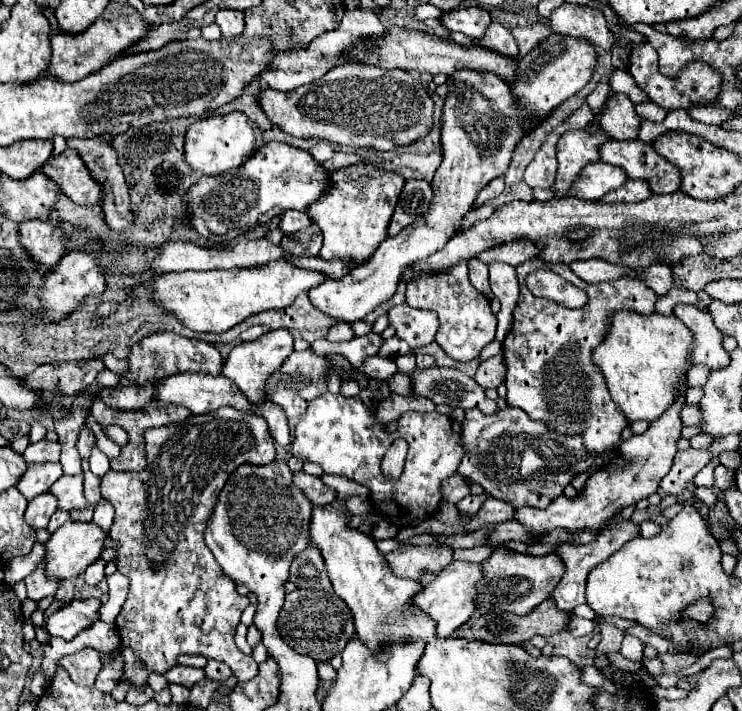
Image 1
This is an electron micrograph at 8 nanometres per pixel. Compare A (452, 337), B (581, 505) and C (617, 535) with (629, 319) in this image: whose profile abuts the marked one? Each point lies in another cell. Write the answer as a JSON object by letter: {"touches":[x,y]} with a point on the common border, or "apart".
{"A":"apart","B":{"touches":[666,410]},"C":"apart"}

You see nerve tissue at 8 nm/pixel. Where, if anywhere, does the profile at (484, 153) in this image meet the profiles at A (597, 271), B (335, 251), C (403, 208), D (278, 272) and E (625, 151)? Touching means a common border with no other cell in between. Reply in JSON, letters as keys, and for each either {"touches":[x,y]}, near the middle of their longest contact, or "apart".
{"A":"apart","B":{"touches":[371,255]},"C":{"touches":[418,216]},"D":{"touches":[317,285]},"E":"apart"}

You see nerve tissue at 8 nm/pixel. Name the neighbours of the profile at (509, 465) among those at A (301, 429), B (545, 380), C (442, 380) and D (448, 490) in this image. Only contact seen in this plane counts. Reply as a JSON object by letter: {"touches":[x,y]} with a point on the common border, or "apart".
{"A":{"touches":[463,450]},"B":{"touches":[560,434]},"C":{"touches":[482,411]},"D":{"touches":[463,477]}}

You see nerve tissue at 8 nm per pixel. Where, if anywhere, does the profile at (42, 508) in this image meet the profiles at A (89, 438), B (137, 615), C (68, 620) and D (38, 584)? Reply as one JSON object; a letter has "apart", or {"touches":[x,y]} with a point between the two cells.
{"A":"apart","B":"apart","C":"apart","D":"apart"}

